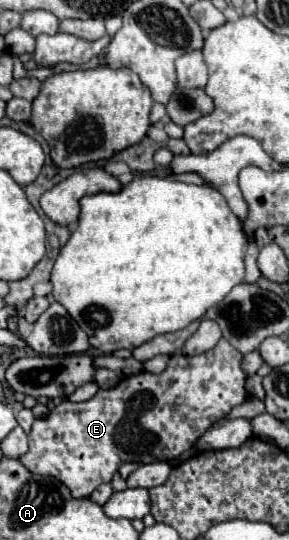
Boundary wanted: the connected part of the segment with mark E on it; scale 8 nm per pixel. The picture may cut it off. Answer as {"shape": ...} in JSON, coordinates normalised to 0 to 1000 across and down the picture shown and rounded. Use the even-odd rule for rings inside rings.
{"shape":[[[761,630],[740,648],[720,648],[685,659],[588,659],[588,670],[567,689],[519,693],[478,689],[443,696],[381,722],[339,722],[339,730],[298,744],[208,744],[159,774],[118,778],[118,789],[97,804],[104,833],[69,844],[69,856],[111,874],[138,881],[180,881],[235,900],[256,922],[304,922],[346,896],[381,893],[408,874],[422,856],[519,859],[519,856],[581,856],[630,837],[657,833],[678,815],[775,767],[789,767],[810,752],[830,752],[851,741],[851,693],[830,678],[837,656],[817,652],[789,637],[789,630]]]}

